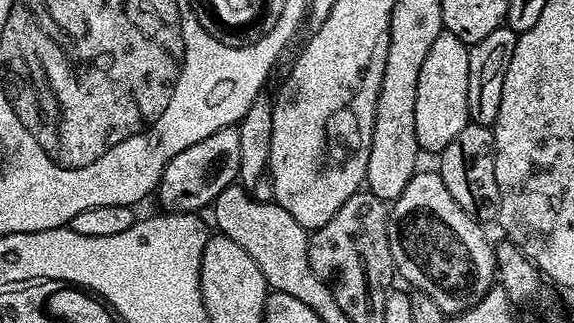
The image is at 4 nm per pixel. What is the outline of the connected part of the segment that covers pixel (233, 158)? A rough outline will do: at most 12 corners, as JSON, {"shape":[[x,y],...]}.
{"shape":[[238,127],[222,128],[165,166],[163,212],[214,205],[239,179]]}

